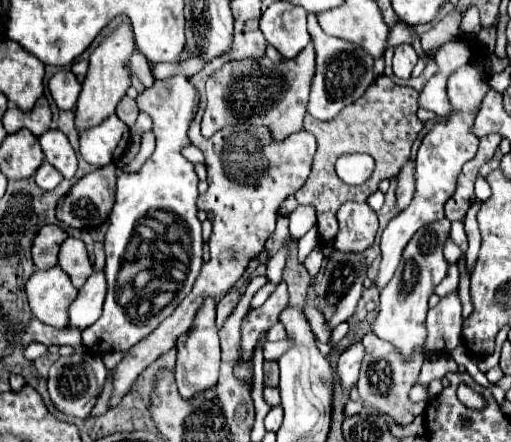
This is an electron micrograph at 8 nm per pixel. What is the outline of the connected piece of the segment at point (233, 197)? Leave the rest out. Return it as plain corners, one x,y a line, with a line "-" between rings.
200,104
200,110
188,130
188,140
198,146
206,158
204,166
208,170
210,186
206,194
198,196
196,206
198,210
204,210
212,222
210,262
202,266
192,292
178,304
178,308
150,336
132,346
116,364
116,368
110,370
108,378
112,380
112,396
108,408
116,408
130,392
142,370
146,370
158,356
166,354
176,344
176,338
184,334
184,330
190,330
192,318
196,316
196,310
202,306
206,296
212,296
218,302
240,280
248,262
262,252
264,242
274,232
280,204
306,182
312,168
316,140
306,130
288,136
284,142
272,142
268,130
250,124
236,124
222,128
212,138
204,138
200,134
202,112
204,104

